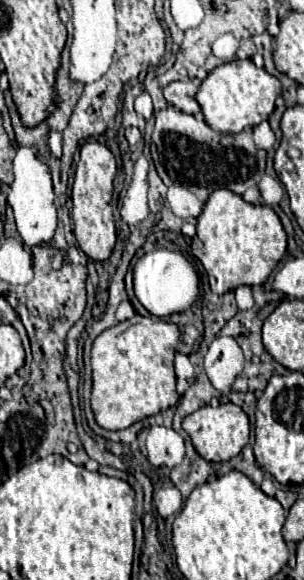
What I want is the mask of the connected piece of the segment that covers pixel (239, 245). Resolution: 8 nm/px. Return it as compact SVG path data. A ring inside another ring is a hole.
M223 188L209 196L197 218L191 252L205 266L211 290L225 294L239 286L263 286L287 252L287 234L273 208L247 204L241 196Z

